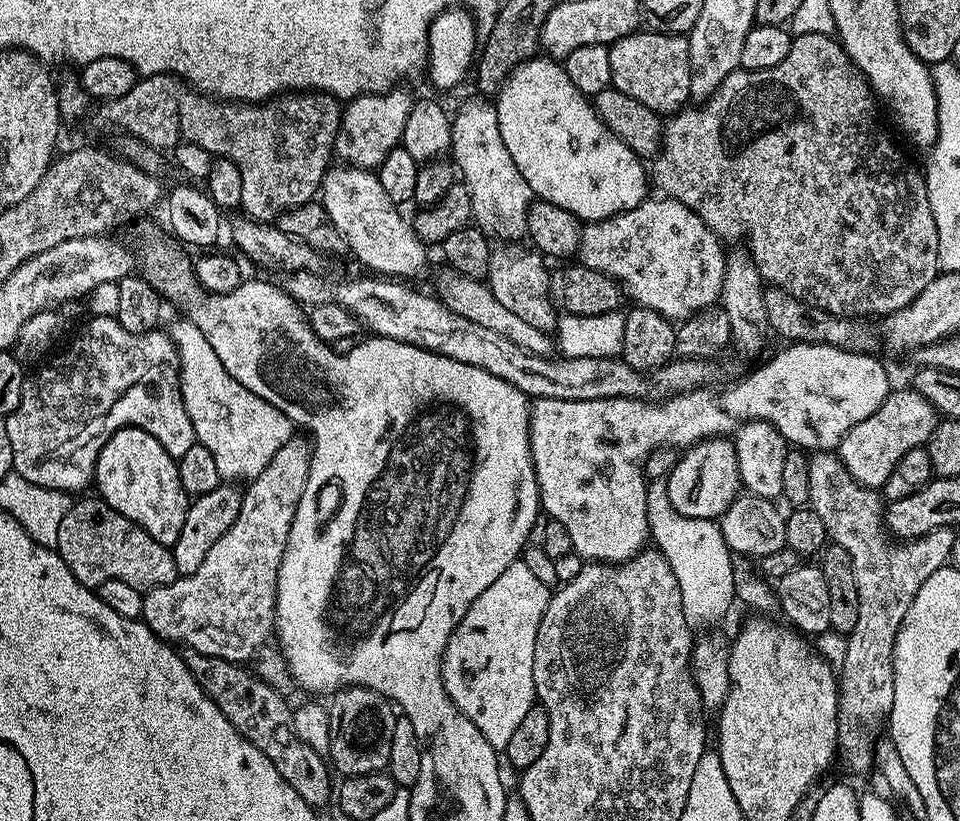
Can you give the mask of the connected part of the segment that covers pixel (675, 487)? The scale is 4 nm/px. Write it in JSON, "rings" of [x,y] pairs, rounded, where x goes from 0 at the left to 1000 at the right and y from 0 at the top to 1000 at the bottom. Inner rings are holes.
{"rings":[[[747,533],[721,542],[707,557],[700,575],[694,581],[694,588],[698,616],[702,616],[706,626],[715,631],[736,633],[746,633],[753,629],[773,594],[766,540],[758,533]]]}

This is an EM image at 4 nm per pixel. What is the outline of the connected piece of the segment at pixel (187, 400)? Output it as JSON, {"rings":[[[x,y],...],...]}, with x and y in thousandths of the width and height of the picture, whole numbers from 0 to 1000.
{"rings":[[[186,387],[177,398],[177,408],[188,437],[188,479],[202,519],[204,540],[215,543],[223,553],[230,586],[261,587],[294,548],[294,543],[306,530],[304,512],[298,509],[289,496],[276,486],[269,485],[252,465],[235,456],[235,446],[223,431],[219,417],[210,408],[210,402],[195,387]]]}

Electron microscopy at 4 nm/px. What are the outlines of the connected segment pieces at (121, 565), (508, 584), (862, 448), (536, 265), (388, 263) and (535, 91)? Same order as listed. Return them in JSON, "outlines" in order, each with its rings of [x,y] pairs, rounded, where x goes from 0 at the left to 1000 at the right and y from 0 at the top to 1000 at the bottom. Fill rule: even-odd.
{"outlines":[[[[103,607],[80,608],[76,613],[69,631],[65,631],[65,641],[60,646],[60,665],[57,671],[63,674],[69,689],[73,689],[77,704],[81,704],[83,711],[97,719],[103,717],[104,711],[111,706],[132,709],[135,714],[153,719],[180,711],[185,705],[178,666],[160,660],[160,655],[156,655],[156,650],[152,650],[152,646],[148,646],[148,641],[144,641],[135,631],[123,626],[123,621],[119,621],[109,609]]],[[[543,681],[536,682],[494,728],[494,738],[485,743],[481,758],[469,772],[463,803],[458,805],[465,845],[469,845],[473,860],[502,889],[506,904],[518,914],[528,909],[544,873],[559,856],[556,782],[572,725],[573,716],[560,709]]],[[[952,475],[946,477],[926,476],[924,485],[902,509],[894,514],[879,532],[873,554],[879,570],[899,594],[920,596],[927,572],[935,568],[935,558],[953,546],[961,546],[971,533],[977,515],[975,497]]],[[[529,295],[526,302],[519,300],[511,303],[509,314],[509,329],[506,337],[506,345],[510,354],[515,358],[515,363],[519,363],[519,368],[523,368],[523,373],[527,373],[527,378],[535,378],[535,382],[540,382],[540,387],[545,387],[547,392],[552,392],[552,397],[556,397],[559,402],[575,407],[580,403],[579,385],[581,386],[581,376],[575,371],[575,364],[571,361],[571,334],[573,330],[568,313],[553,301],[547,300],[542,295]]],[[[366,202],[343,203],[338,211],[331,235],[332,247],[338,250],[344,270],[358,291],[358,301],[371,311],[382,330],[400,339],[429,339],[442,326],[447,303],[433,289],[432,280],[418,255],[398,231],[398,222],[391,208]]],[[[555,71],[541,78],[541,80],[529,91],[525,104],[515,118],[515,125],[517,125],[515,139],[519,144],[519,158],[523,163],[523,173],[527,173],[527,183],[531,183],[531,192],[535,192],[535,202],[540,202],[540,207],[544,211],[544,217],[548,217],[555,240],[573,246],[577,251],[581,251],[585,256],[598,261],[601,268],[605,270],[630,268],[636,263],[643,263],[645,258],[655,258],[656,255],[664,253],[676,238],[675,229],[677,219],[673,213],[672,196],[668,194],[668,191],[663,190],[660,183],[656,183],[656,178],[652,178],[652,173],[648,173],[648,168],[641,166],[641,163],[625,147],[620,132],[618,132],[615,125],[614,118],[607,117],[602,110],[602,105],[598,105],[598,100],[594,100],[586,77],[574,71],[563,72],[564,71]]]]}

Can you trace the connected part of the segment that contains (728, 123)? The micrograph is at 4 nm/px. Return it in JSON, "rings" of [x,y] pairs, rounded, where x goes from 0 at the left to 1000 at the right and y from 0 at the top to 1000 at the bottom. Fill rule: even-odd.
{"rings":[[[835,41],[829,44],[823,56],[823,66],[819,66],[819,71],[815,71],[815,76],[810,76],[810,80],[802,80],[798,85],[790,85],[781,88],[778,85],[768,85],[761,88],[759,93],[752,100],[752,105],[748,105],[748,110],[744,110],[744,114],[740,121],[732,123],[728,129],[717,129],[711,134],[703,138],[699,143],[700,146],[691,152],[690,164],[688,167],[688,183],[677,195],[677,219],[680,225],[684,224],[689,229],[693,240],[710,246],[710,251],[715,251],[719,256],[723,256],[723,261],[727,261],[727,266],[731,266],[731,270],[750,290],[751,294],[767,292],[770,287],[776,287],[779,291],[777,306],[783,311],[783,318],[790,324],[792,330],[792,340],[799,343],[805,351],[811,351],[814,356],[820,358],[824,364],[834,365],[849,375],[860,378],[870,385],[885,385],[889,387],[920,387],[927,384],[931,379],[940,378],[941,374],[947,374],[956,358],[972,343],[977,330],[980,328],[977,319],[977,275],[973,275],[973,261],[969,256],[969,241],[967,240],[967,228],[963,225],[963,216],[956,208],[953,210],[948,201],[942,196],[940,186],[933,181],[933,175],[927,167],[921,162],[921,156],[917,152],[917,141],[913,138],[913,127],[915,128],[915,118],[908,111],[908,106],[904,102],[904,96],[894,85],[892,77],[881,66],[881,61],[876,56],[874,48],[867,44],[857,44],[856,41]]]}

